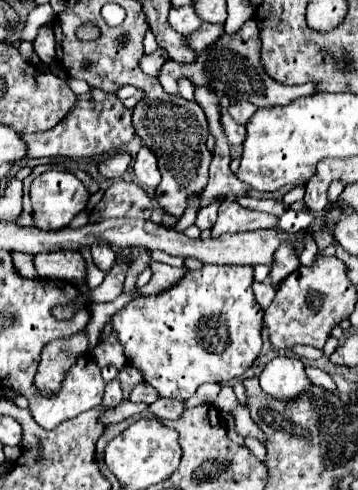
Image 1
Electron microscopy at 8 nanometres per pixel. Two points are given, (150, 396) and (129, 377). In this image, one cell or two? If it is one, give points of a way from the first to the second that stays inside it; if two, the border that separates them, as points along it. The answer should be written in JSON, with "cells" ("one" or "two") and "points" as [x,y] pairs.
{"cells":"two","points":[[129,401],[129,396],[131,395],[133,388],[137,386],[137,384],[145,383]]}

